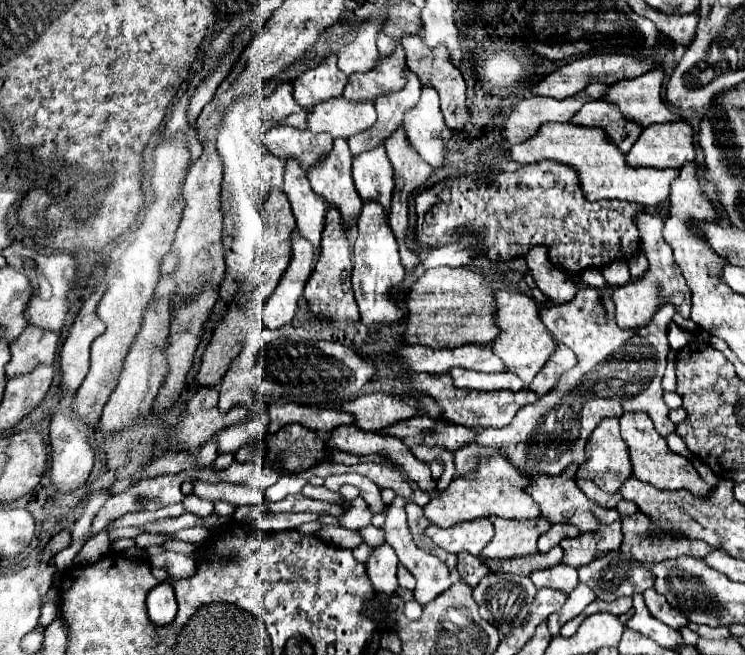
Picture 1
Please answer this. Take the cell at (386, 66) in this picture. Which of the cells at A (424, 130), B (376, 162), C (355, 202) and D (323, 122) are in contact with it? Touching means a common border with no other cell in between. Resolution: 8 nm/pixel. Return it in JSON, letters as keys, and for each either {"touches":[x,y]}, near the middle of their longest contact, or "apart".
{"A":"apart","B":"apart","C":"apart","D":{"touches":[356,100]}}

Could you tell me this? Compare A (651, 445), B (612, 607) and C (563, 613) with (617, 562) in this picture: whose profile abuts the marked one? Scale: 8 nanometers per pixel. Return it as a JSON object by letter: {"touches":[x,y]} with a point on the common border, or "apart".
{"A":"apart","B":{"touches":[615,599]},"C":{"touches":[590,587]}}

